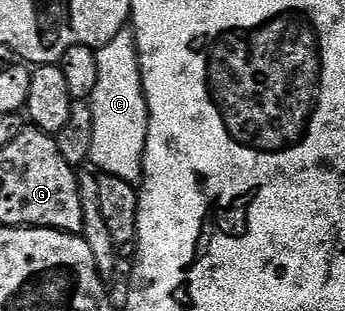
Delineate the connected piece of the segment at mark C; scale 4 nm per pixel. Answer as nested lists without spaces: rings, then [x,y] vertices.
[[[124,30],[116,34],[112,42],[97,49],[97,53],[96,66],[100,66],[100,78],[89,98],[95,129],[88,160],[95,164],[93,167],[99,173],[124,178],[124,182],[138,186],[142,183],[142,159],[146,153],[150,121],[146,92],[142,89],[142,68],[138,65],[138,42],[133,31]]]

